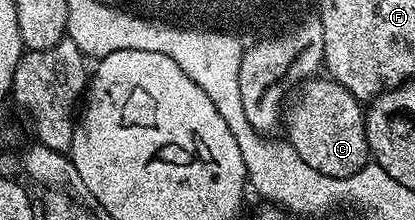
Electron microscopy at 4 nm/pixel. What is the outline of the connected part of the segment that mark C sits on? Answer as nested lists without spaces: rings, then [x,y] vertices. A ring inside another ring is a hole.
[[[317,75],[304,82],[301,94],[293,106],[283,113],[284,136],[295,147],[299,159],[307,167],[315,167],[323,175],[350,177],[364,165],[370,164],[371,154],[365,134],[365,109],[347,87],[325,75]]]

